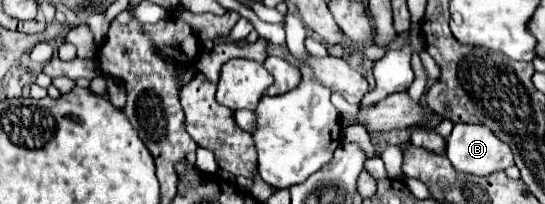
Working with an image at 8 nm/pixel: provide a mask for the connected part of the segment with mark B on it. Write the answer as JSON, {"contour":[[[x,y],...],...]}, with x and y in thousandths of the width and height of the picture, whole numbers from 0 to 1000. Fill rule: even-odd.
{"contour":[[[833,608],[829,657],[818,676],[818,765],[840,843],[855,843],[855,853],[870,853],[870,863],[892,863],[892,853],[925,833],[932,814],[943,814],[936,716],[928,716],[921,686],[914,686],[895,637],[895,618]]]}

